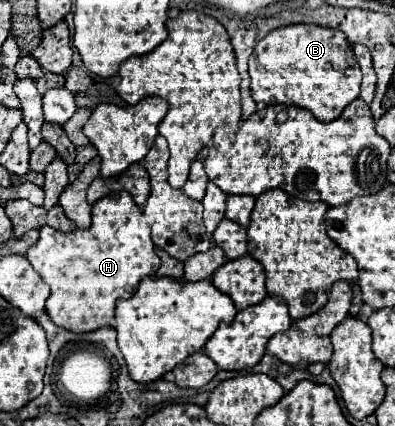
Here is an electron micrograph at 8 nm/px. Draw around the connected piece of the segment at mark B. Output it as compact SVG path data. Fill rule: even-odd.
M286 25L270 31L252 51L248 59L248 73L250 73L250 89L252 99L264 105L296 105L314 113L314 117L322 123L330 123L338 119L348 103L352 103L360 93L360 79L362 73L354 63L352 45L342 37L338 29L326 29L318 25Z

